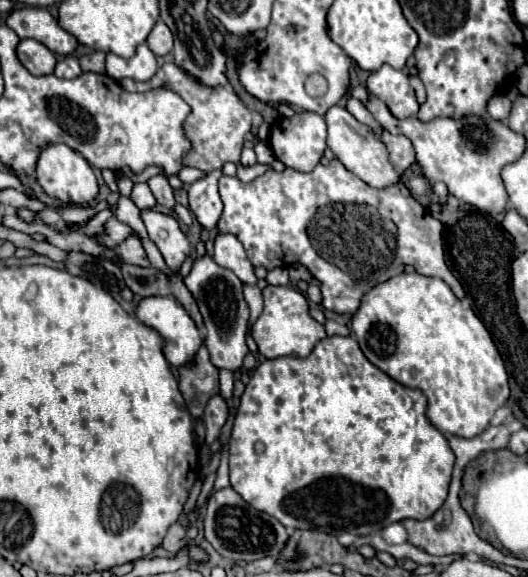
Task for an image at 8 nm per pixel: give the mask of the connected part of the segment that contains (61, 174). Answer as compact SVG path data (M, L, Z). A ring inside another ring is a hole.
M53 143L41 149L35 165L35 179L43 191L67 205L83 205L97 197L97 179L85 157L63 143Z

